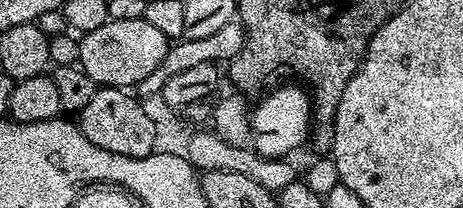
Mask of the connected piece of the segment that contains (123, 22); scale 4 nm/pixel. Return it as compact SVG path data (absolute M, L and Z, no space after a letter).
M144 17L115 19L103 23L103 27L86 33L80 38L77 46L77 61L81 70L91 75L91 79L99 87L136 87L143 79L147 79L147 75L151 75L151 71L155 71L155 67L159 67L159 63L163 63L163 55L167 55L170 44L170 38L165 37L163 31L159 31L153 24L147 23Z

